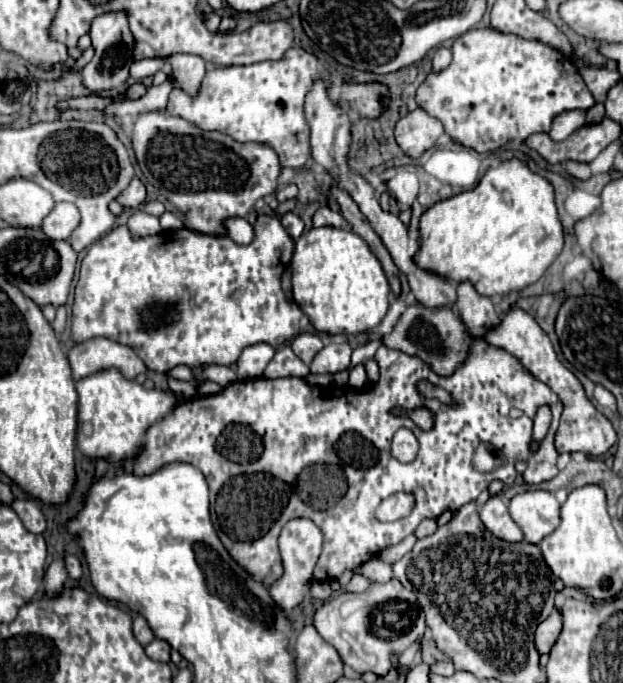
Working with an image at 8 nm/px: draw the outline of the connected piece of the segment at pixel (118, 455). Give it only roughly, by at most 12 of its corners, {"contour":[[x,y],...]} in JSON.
{"contour":[[118,369],[76,381],[76,445],[134,457],[176,399]]}

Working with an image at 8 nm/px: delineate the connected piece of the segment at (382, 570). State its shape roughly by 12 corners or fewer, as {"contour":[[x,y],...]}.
{"contour":[[380,559],[354,569],[372,583],[392,579],[392,567]]}

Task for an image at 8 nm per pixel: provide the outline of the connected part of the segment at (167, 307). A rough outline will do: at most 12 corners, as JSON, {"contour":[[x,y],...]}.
{"contour":[[272,215],[88,249],[72,339],[148,369],[232,365],[300,333]]}

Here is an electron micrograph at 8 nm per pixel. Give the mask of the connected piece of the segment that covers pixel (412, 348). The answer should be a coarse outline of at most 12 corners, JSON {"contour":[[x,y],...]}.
{"contour":[[410,305],[386,347],[450,375],[472,337],[450,307]]}

